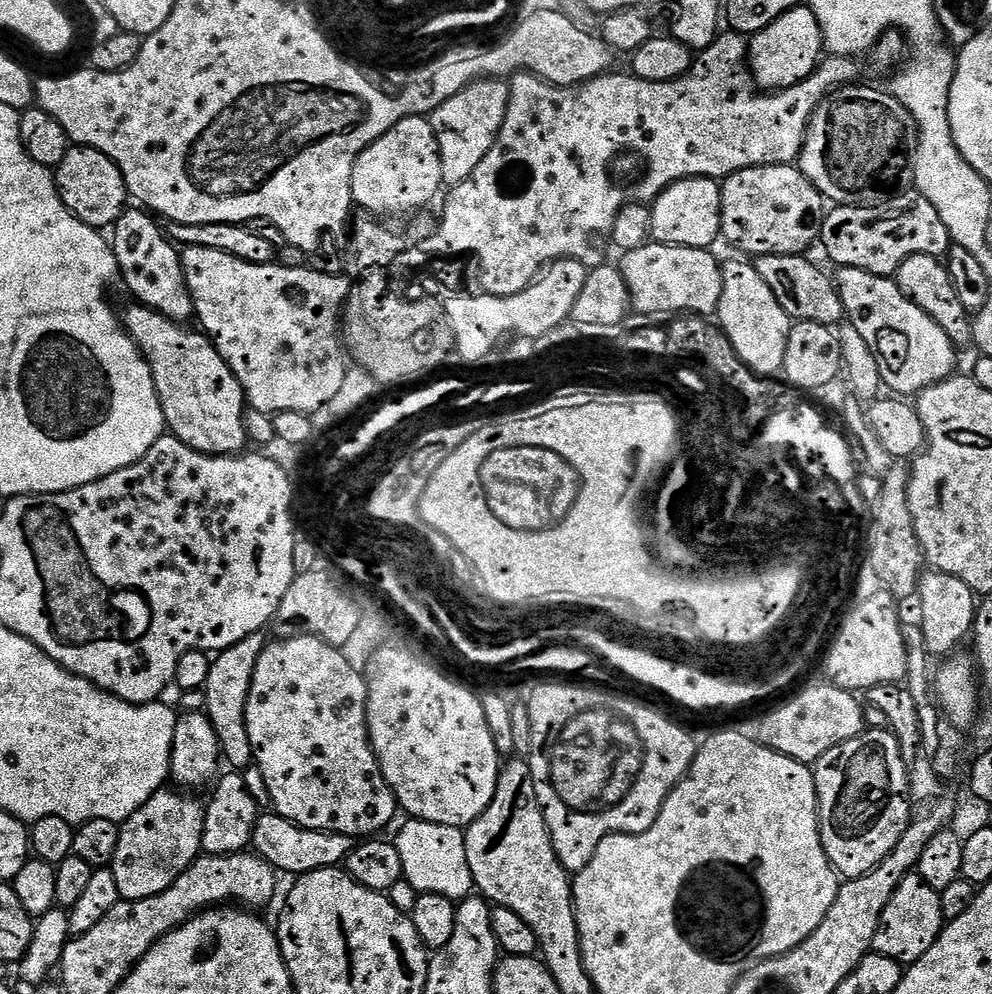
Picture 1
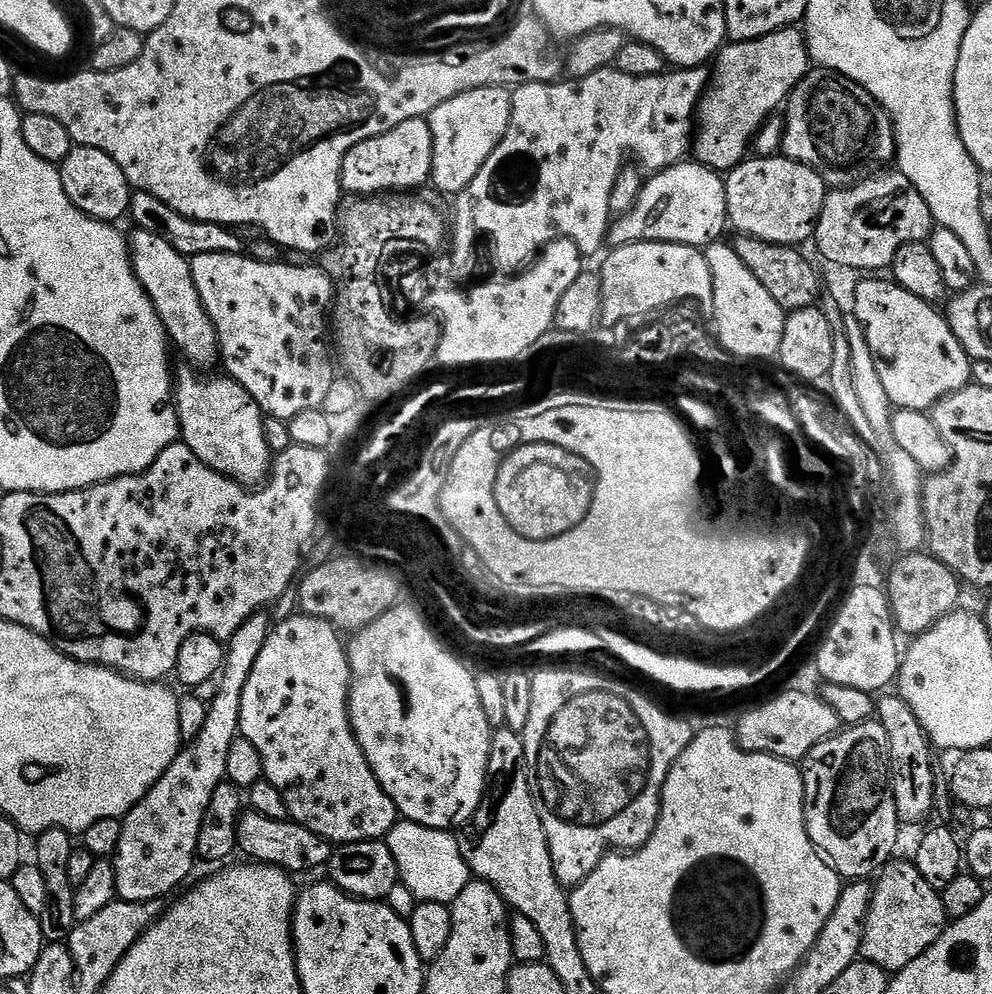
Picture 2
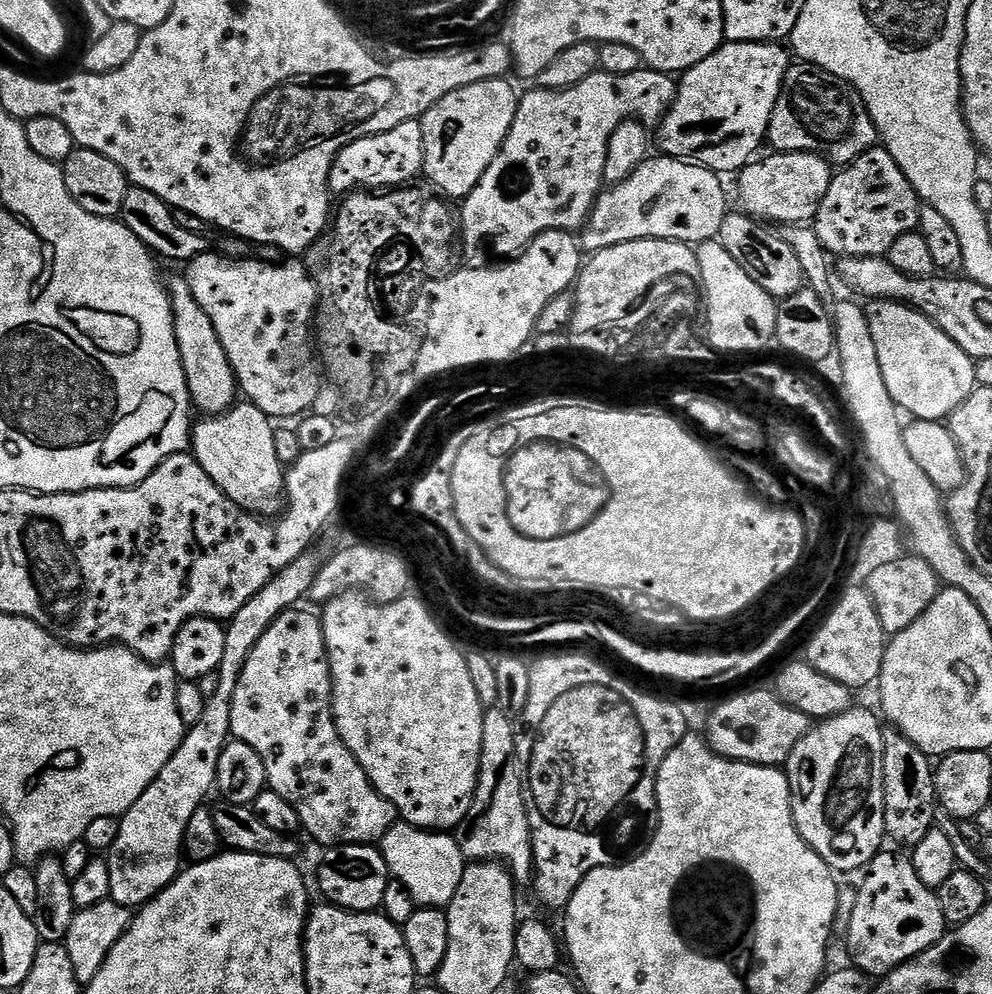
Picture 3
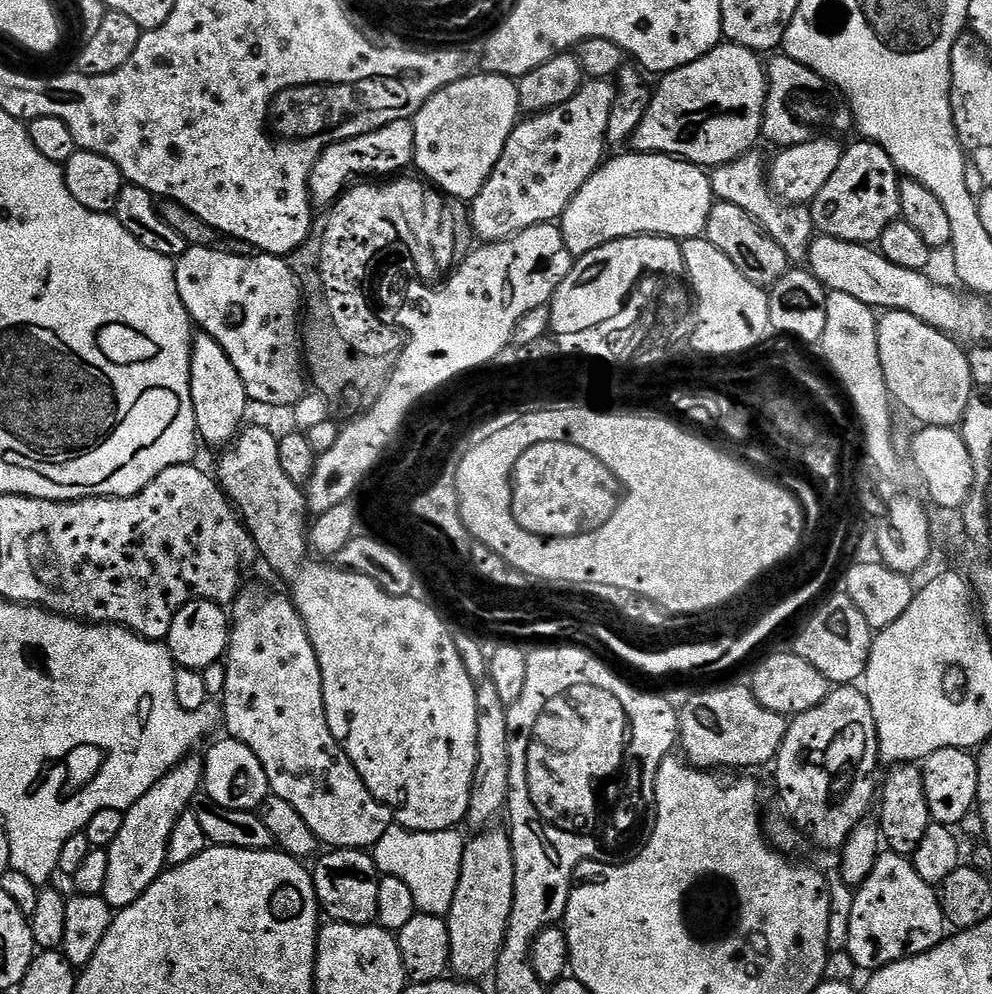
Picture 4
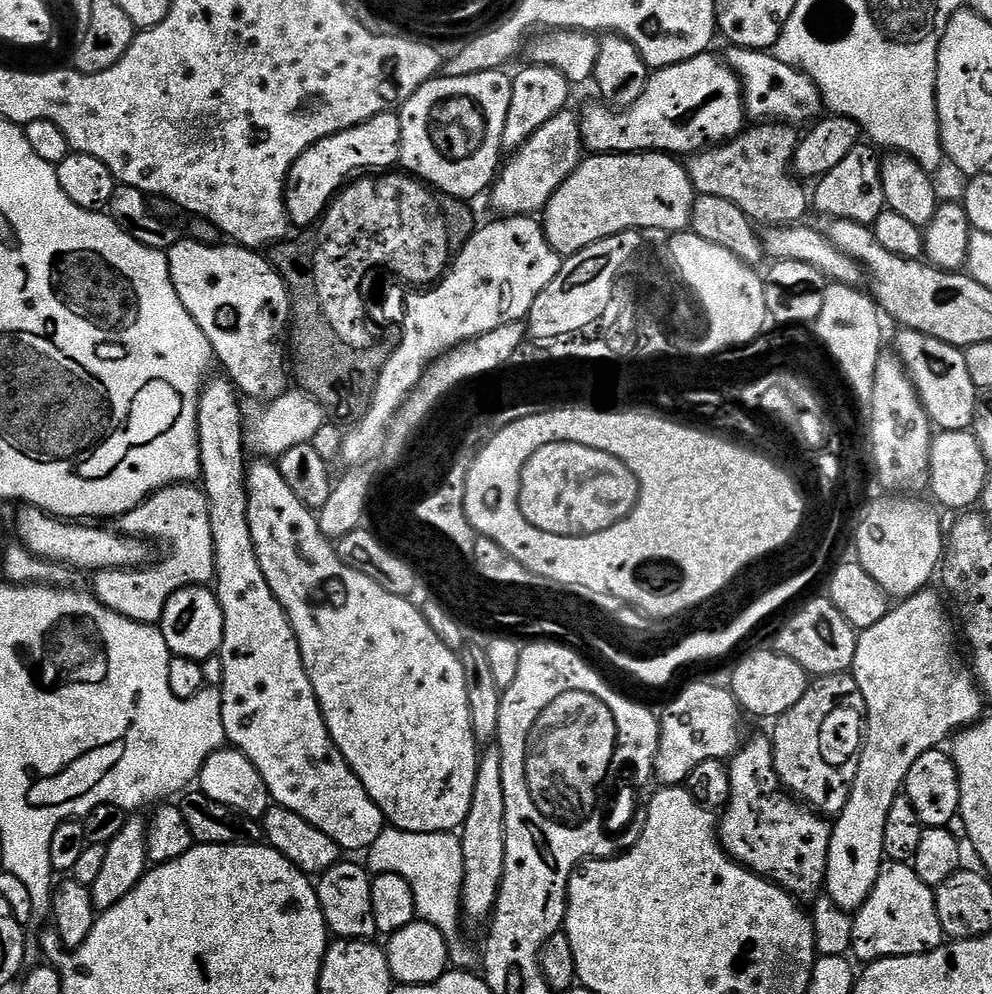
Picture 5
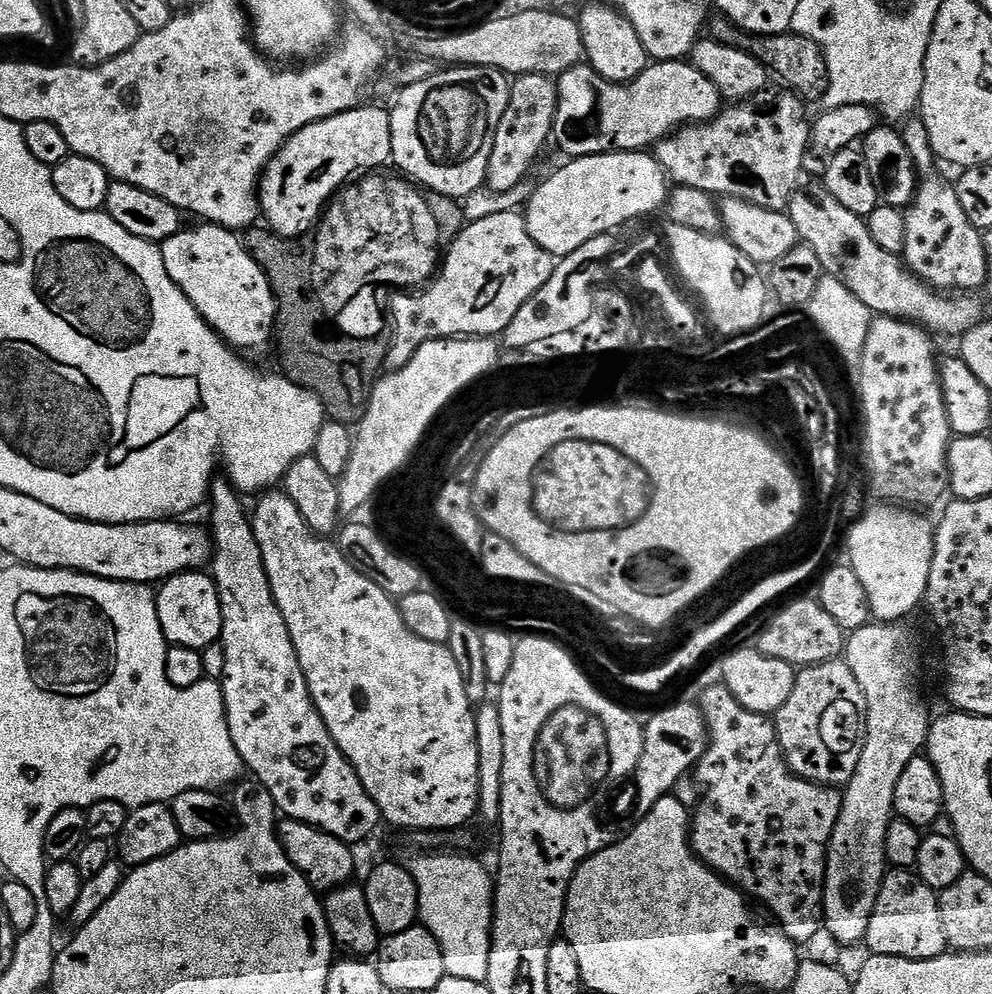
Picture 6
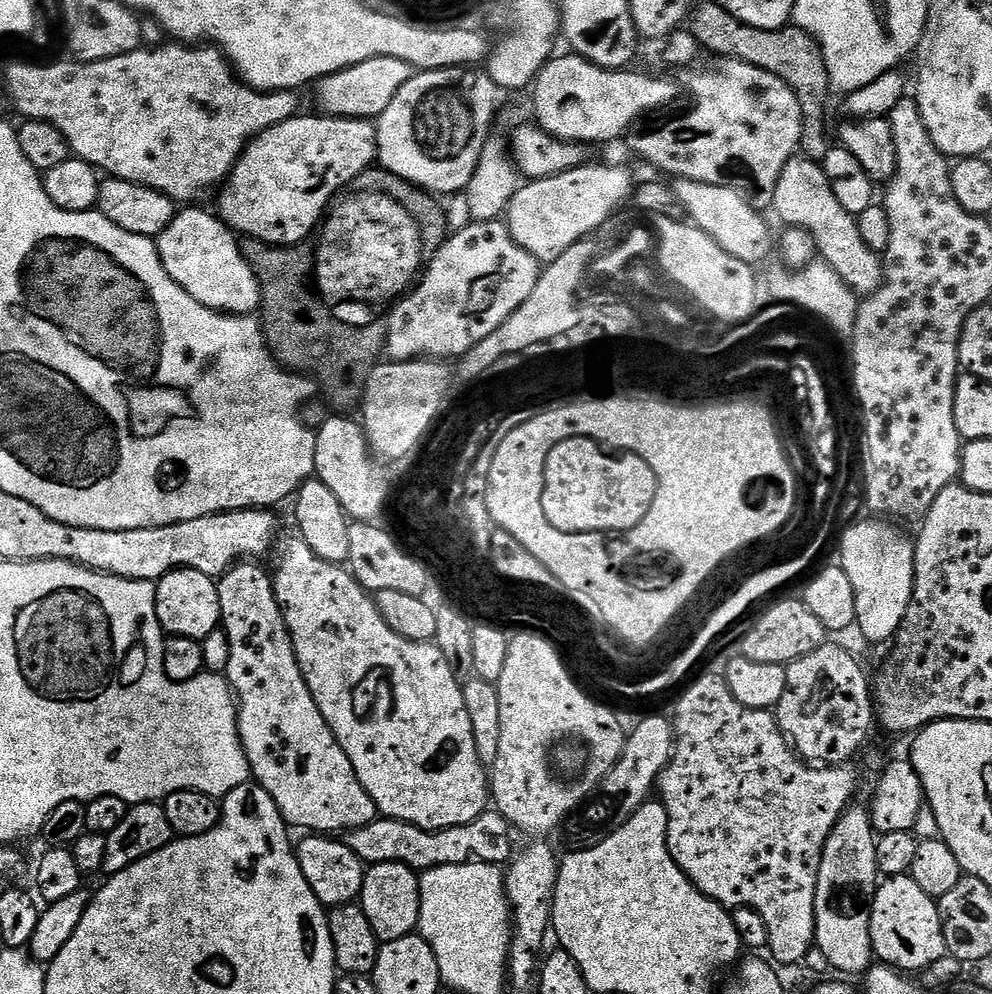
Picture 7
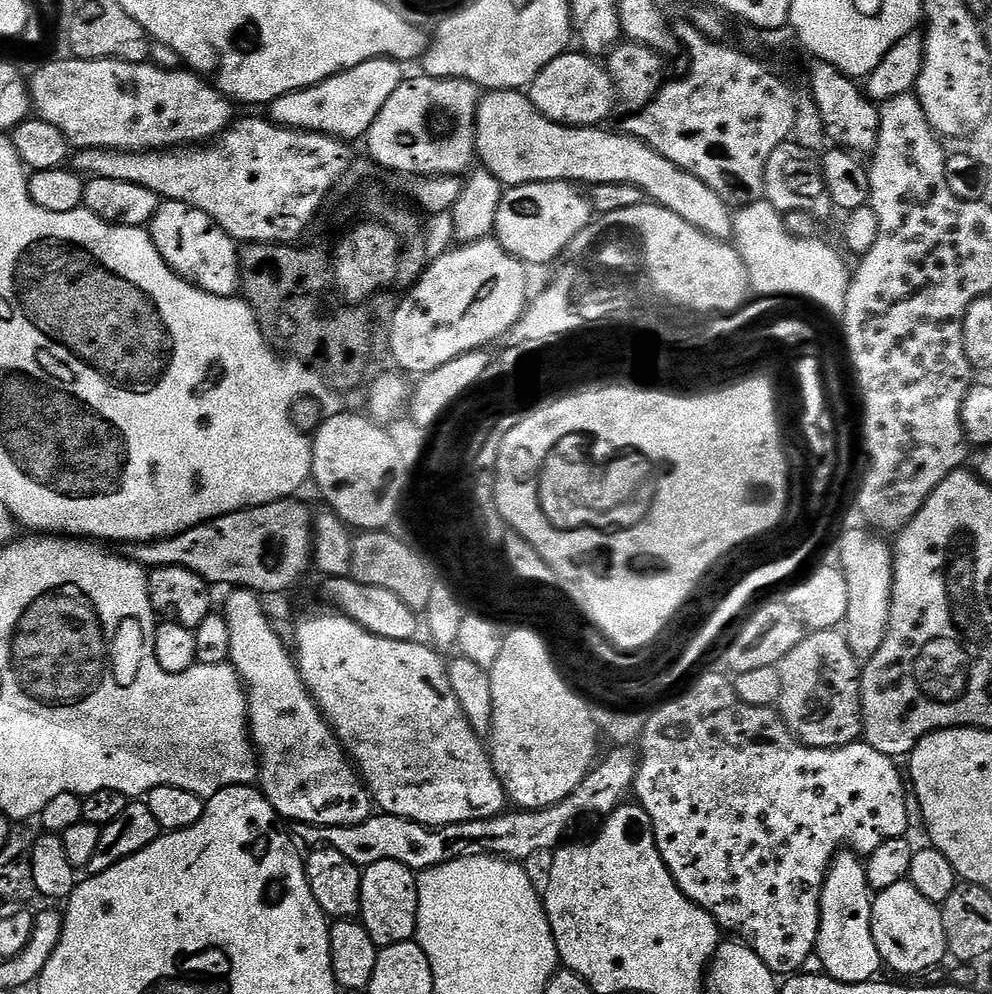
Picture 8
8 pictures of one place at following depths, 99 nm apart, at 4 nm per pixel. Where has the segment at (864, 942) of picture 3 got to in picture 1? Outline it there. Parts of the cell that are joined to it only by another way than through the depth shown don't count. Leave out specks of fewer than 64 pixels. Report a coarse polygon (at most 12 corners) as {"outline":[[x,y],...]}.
{"outline":[[910,874],[886,902],[872,951],[902,966],[934,946],[940,893]]}

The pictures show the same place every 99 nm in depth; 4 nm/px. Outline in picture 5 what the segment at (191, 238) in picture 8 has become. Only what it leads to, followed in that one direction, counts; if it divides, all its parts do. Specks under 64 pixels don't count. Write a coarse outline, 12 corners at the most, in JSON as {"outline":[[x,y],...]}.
{"outline":[[182,238],[182,306],[245,397],[290,388],[292,298],[259,251]]}

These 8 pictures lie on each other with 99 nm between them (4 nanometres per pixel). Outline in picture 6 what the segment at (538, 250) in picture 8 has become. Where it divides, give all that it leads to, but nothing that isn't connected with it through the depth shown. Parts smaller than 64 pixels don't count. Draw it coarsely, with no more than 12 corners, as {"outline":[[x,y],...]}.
{"outline":[[647,151],[569,159],[526,230],[553,258],[665,207]]}

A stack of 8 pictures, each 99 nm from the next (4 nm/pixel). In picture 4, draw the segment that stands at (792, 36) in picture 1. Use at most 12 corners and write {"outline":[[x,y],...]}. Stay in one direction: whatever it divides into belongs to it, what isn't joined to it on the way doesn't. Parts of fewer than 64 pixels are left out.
{"outline":[[721,42],[659,77],[630,148],[721,168],[764,131],[766,64]]}

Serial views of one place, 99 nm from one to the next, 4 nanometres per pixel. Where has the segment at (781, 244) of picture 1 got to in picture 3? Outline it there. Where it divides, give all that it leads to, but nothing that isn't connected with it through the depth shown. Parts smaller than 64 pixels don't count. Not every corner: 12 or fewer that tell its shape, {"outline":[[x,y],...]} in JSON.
{"outline":[[812,152],[740,169],[739,207],[772,226],[811,221],[834,175]]}

